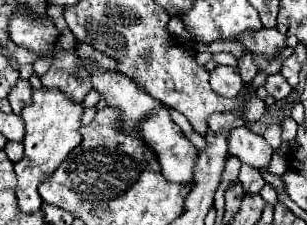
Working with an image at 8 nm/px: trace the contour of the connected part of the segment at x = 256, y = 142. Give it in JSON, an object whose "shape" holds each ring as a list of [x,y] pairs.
{"shape":[[[235,127],[229,131],[229,155],[251,167],[265,169],[271,161],[273,149],[261,135],[253,133],[249,127]]]}

